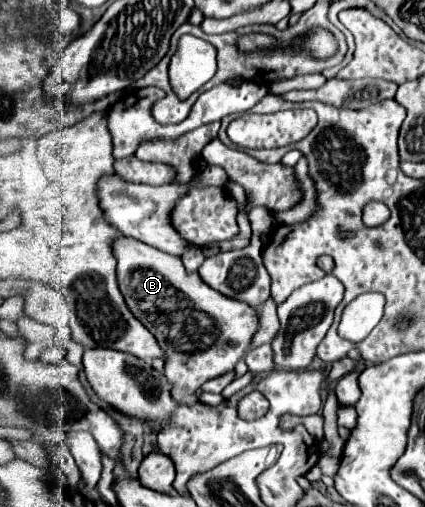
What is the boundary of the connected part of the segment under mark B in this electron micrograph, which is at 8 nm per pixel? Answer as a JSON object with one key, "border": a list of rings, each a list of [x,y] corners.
{"border":[[[119,236],[115,238],[111,248],[117,258],[117,284],[129,310],[151,330],[151,334],[155,334],[159,346],[163,346],[167,354],[165,376],[171,382],[171,398],[181,406],[197,404],[199,402],[197,390],[201,388],[201,384],[231,372],[235,364],[245,356],[255,332],[259,330],[261,312],[241,300],[219,294],[217,290],[207,286],[197,272],[187,274],[183,270],[181,258],[165,254],[141,240]]]}

